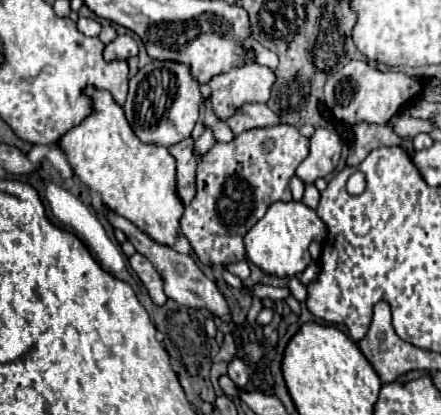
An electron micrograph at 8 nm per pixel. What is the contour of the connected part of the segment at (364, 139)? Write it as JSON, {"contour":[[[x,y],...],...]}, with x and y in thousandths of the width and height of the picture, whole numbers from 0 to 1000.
{"contour":[[[814,299],[800,304],[805,313],[805,352],[796,376],[787,381],[787,395],[805,400],[814,395],[841,361],[864,357],[864,352],[909,352],[914,361],[927,366],[927,376],[941,371],[937,361],[937,337],[932,333],[909,333],[905,323],[891,318],[882,299]]]}

